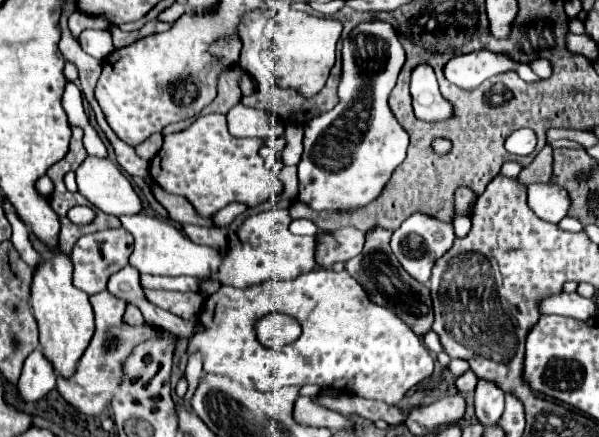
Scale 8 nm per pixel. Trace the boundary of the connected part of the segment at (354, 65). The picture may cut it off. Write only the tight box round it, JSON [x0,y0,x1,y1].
[298,23,408,211]

